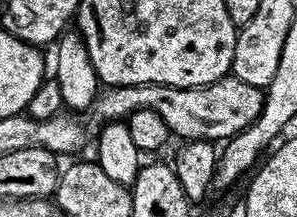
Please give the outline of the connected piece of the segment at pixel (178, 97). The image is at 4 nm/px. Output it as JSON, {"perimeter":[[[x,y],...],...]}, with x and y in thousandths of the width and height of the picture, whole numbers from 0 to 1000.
{"perimeter":[[[778,346],[734,364],[704,392],[684,392],[663,410],[603,410],[569,392],[397,392],[364,401],[327,442],[316,470],[316,521],[340,539],[340,562],[397,558],[428,548],[441,521],[468,502],[502,502],[532,530],[559,567],[569,618],[606,627],[606,641],[640,650],[751,654],[842,585],[886,502],[892,433],[869,401],[842,382],[815,382],[815,364]]]}

